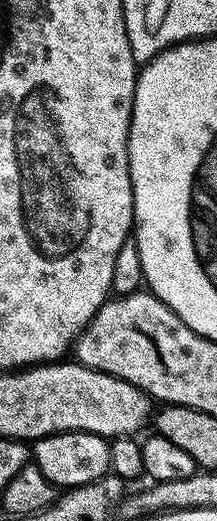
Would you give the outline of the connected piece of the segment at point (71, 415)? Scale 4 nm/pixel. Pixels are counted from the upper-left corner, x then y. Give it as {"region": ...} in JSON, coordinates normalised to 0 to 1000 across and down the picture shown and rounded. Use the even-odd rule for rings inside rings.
{"region":[[[272,693],[189,704],[143,704],[97,714],[92,726],[101,726],[106,835],[97,841],[120,846],[212,843],[226,835],[300,835],[327,827],[465,835],[493,846],[530,846],[631,837],[631,827],[691,804],[700,768],[641,743],[618,743],[604,735],[576,735],[512,720],[419,712],[355,693]]]}

